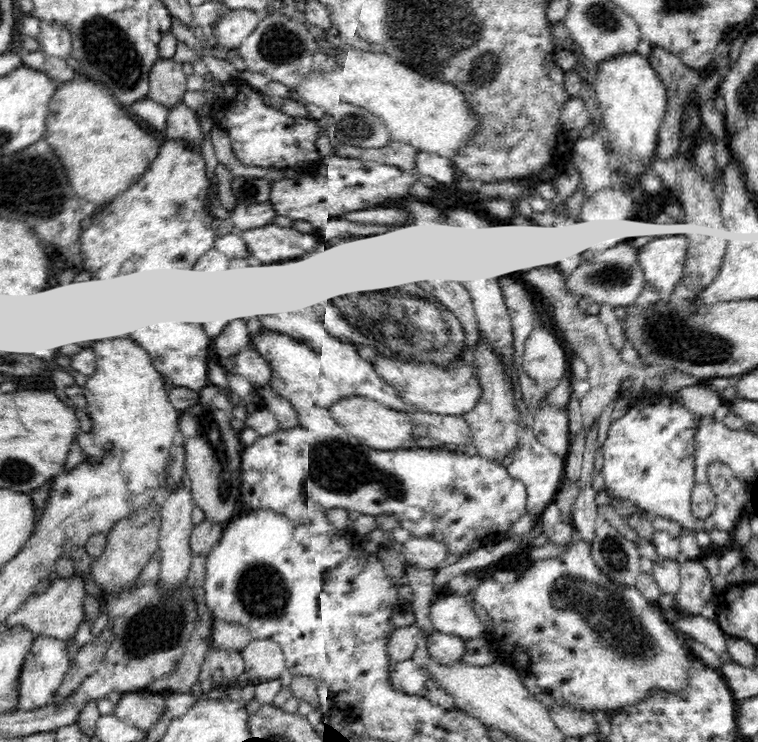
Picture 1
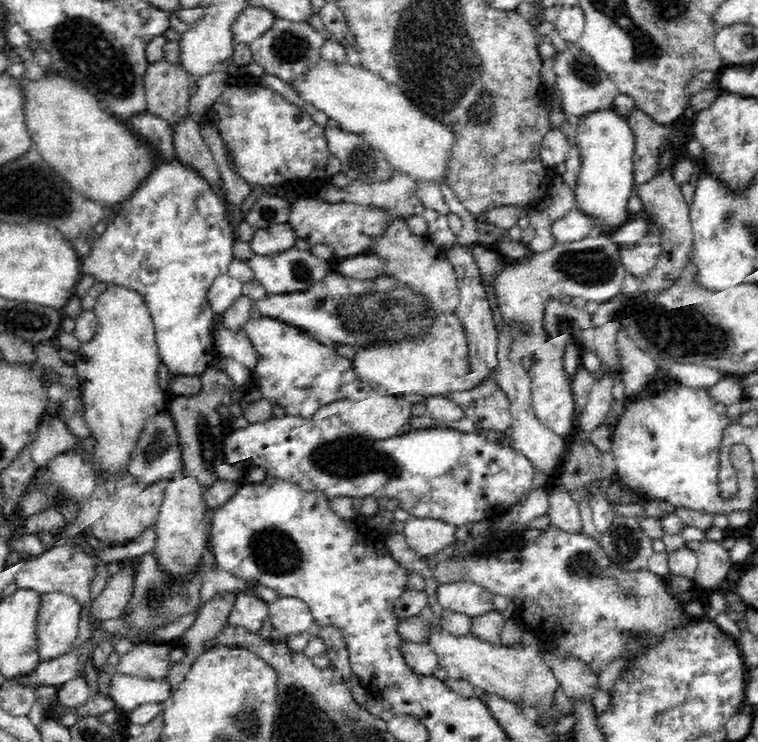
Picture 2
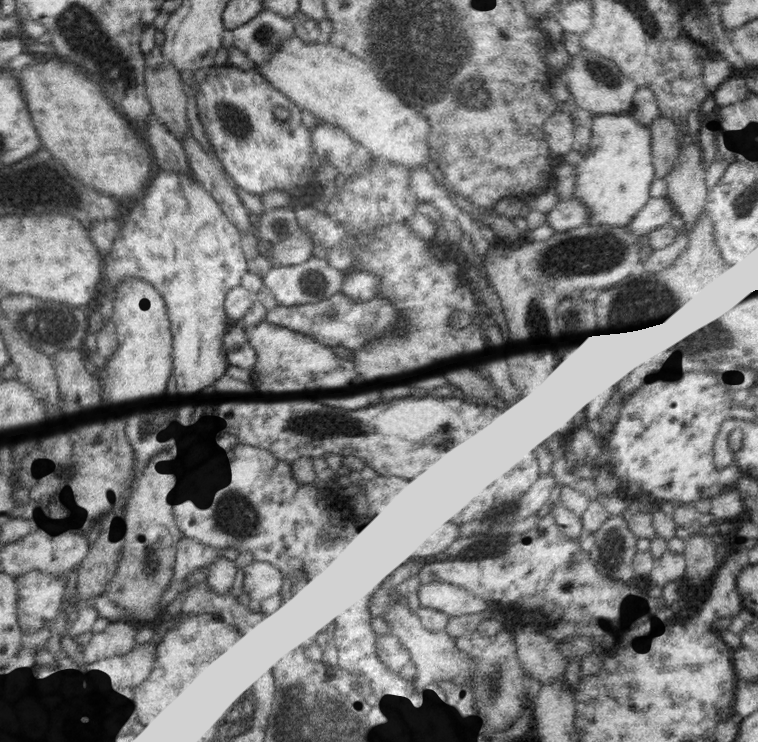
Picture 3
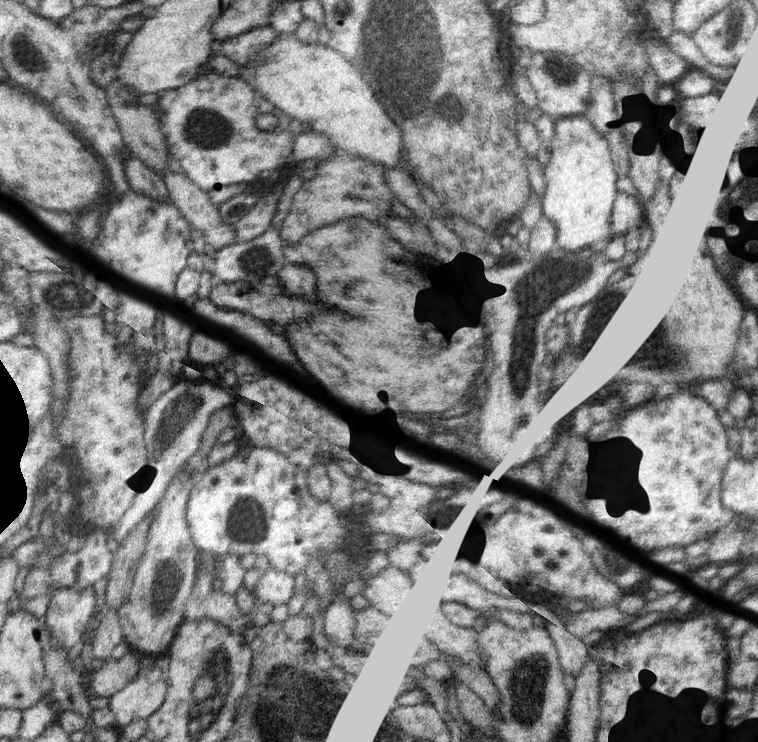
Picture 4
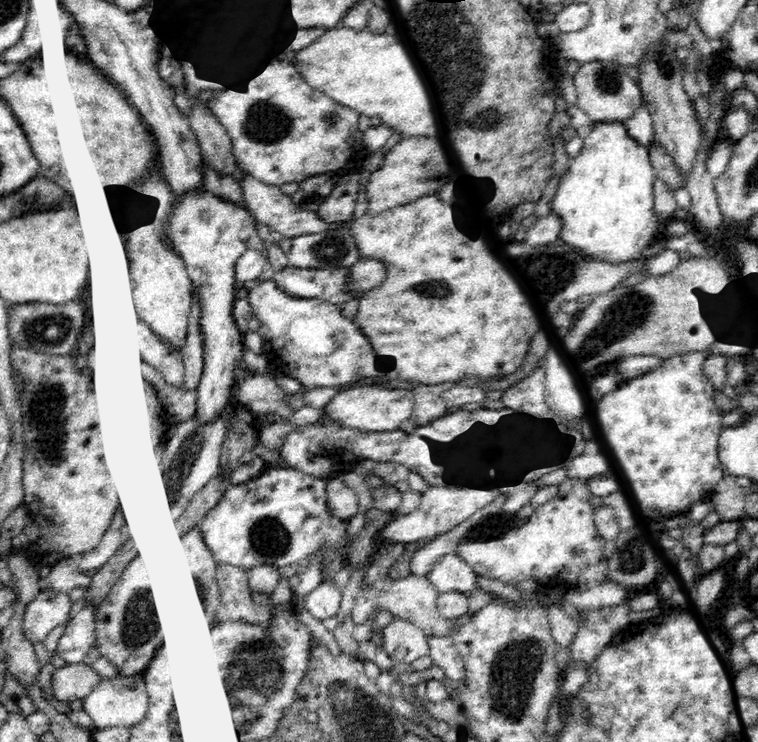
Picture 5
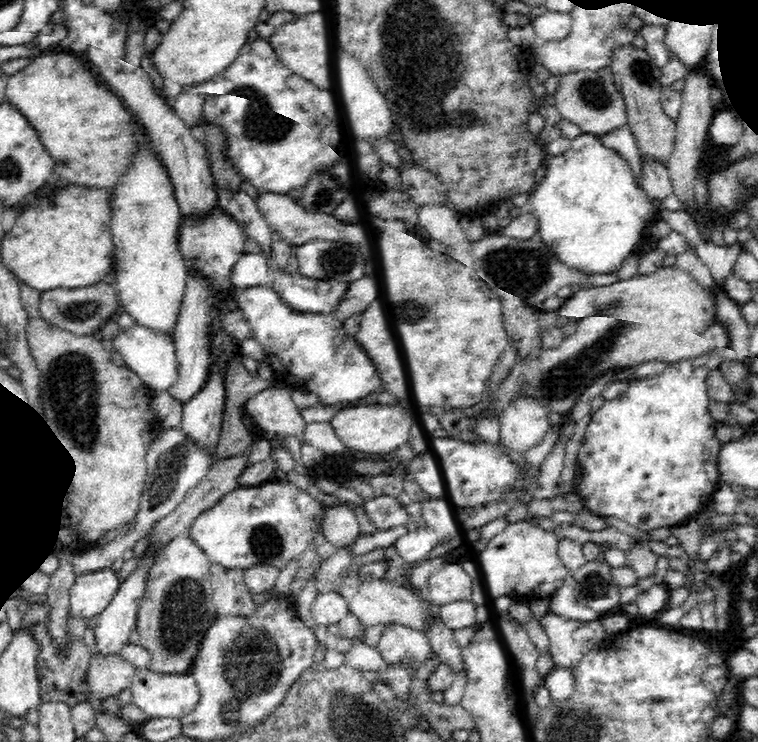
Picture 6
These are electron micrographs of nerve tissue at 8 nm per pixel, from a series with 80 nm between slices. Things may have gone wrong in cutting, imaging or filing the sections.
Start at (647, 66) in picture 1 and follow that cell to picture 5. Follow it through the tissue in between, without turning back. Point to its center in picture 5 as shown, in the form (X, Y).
(605, 195)

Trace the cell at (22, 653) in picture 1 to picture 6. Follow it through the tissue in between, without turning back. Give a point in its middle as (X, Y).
(13, 688)

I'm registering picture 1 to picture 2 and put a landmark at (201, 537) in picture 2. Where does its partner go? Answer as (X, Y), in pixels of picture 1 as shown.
(190, 572)

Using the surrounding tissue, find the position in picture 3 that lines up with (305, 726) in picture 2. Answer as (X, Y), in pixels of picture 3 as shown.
(296, 726)

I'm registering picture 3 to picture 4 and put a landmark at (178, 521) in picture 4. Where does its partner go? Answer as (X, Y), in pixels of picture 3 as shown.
(160, 511)

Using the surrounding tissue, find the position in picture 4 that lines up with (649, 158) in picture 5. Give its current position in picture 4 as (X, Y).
(613, 160)

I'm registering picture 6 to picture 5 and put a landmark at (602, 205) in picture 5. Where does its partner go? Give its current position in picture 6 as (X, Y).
(586, 205)

